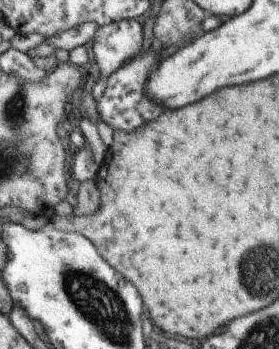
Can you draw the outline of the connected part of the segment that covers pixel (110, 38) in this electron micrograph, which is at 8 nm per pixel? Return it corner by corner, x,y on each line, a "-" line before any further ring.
122,20
103,25
92,41
96,79
90,85
96,113
108,78
133,58
144,53
144,27
140,20

